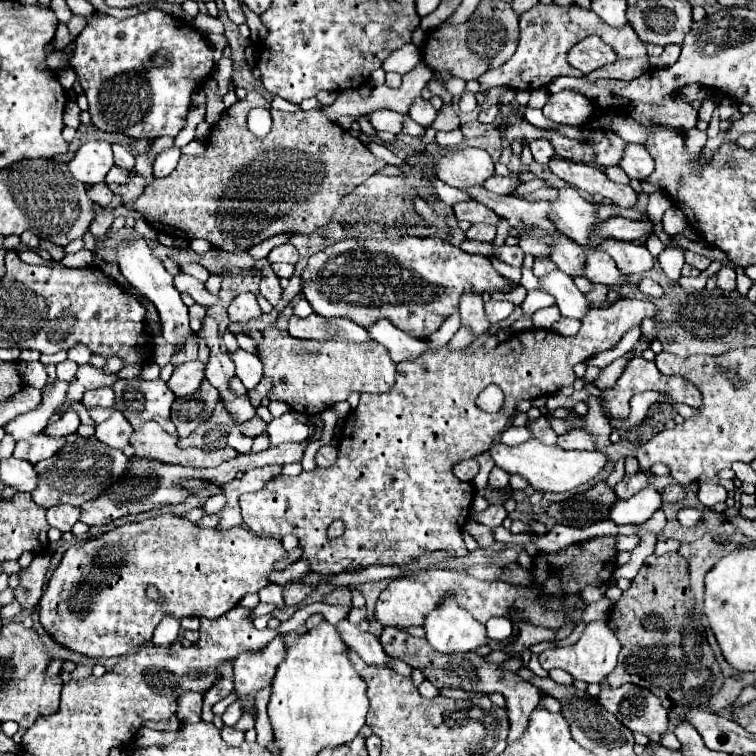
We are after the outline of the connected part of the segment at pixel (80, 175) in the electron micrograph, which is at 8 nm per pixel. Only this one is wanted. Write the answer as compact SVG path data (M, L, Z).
M106 141L84 143L72 161L68 163L70 173L84 185L104 183L106 173L112 169L112 147Z

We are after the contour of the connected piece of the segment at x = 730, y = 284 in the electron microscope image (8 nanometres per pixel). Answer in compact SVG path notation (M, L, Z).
M722 267L716 273L716 287L722 291L734 291L736 289L736 273L732 267Z

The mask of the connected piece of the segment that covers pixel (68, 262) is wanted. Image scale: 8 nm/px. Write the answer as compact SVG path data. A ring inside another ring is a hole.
M83 248L76 253L66 254L60 263L68 268L84 268L92 265L93 261L93 253Z

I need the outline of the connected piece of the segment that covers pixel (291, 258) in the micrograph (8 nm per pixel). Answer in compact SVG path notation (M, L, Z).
M286 243L286 245L280 245L280 247L274 247L272 251L270 251L270 255L268 255L268 261L270 263L276 263L276 261L284 261L284 263L296 263L298 261L298 249L294 247L294 245L290 245L290 243Z

